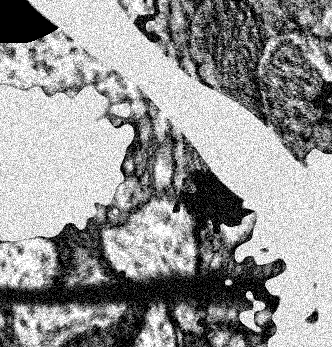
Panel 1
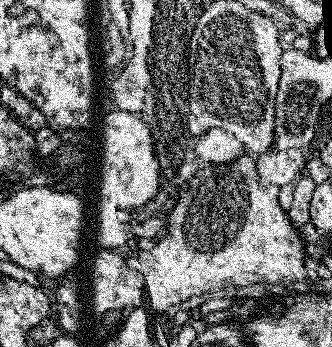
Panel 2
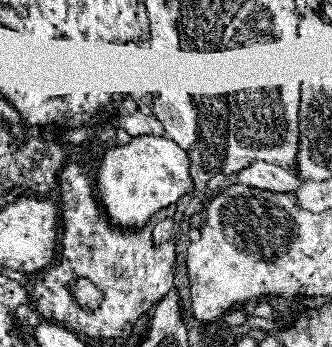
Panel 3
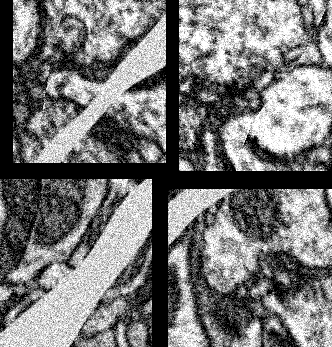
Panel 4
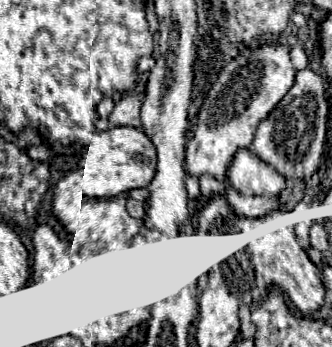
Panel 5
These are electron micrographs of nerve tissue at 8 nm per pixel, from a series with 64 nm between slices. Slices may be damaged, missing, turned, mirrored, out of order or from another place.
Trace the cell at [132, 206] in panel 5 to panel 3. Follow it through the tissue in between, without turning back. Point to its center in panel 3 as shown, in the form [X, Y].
[160, 233]

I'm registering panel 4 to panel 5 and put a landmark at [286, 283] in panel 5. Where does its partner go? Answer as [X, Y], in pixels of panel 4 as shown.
[303, 242]

